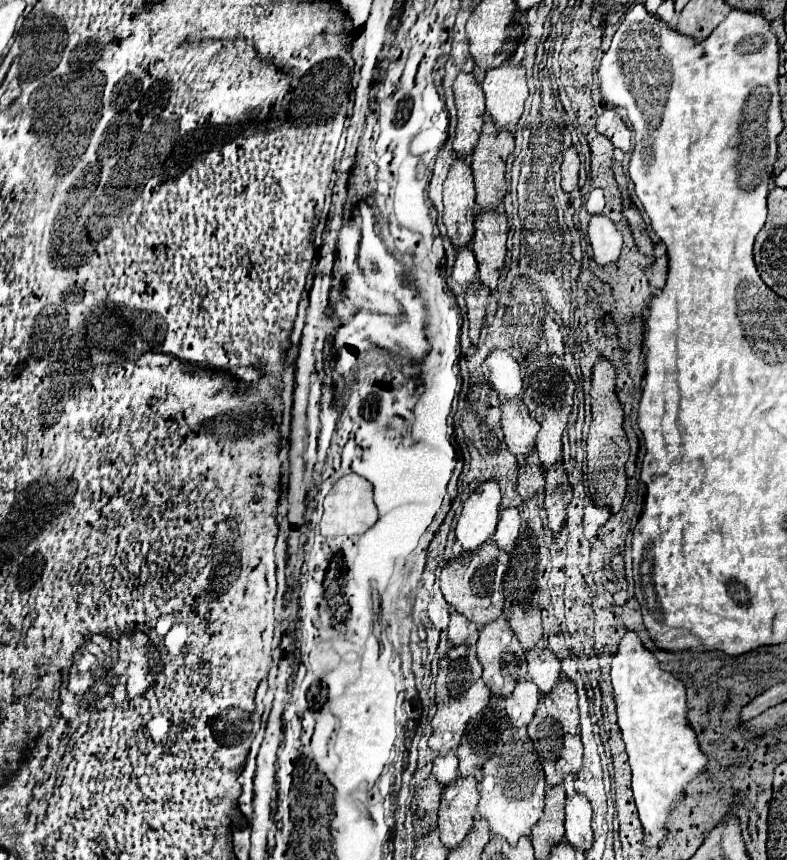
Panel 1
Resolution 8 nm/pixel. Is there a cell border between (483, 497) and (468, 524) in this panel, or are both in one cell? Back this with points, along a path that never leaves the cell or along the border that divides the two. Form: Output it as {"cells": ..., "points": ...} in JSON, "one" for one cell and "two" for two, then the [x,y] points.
{"cells":"one","points":[[475,511]]}

